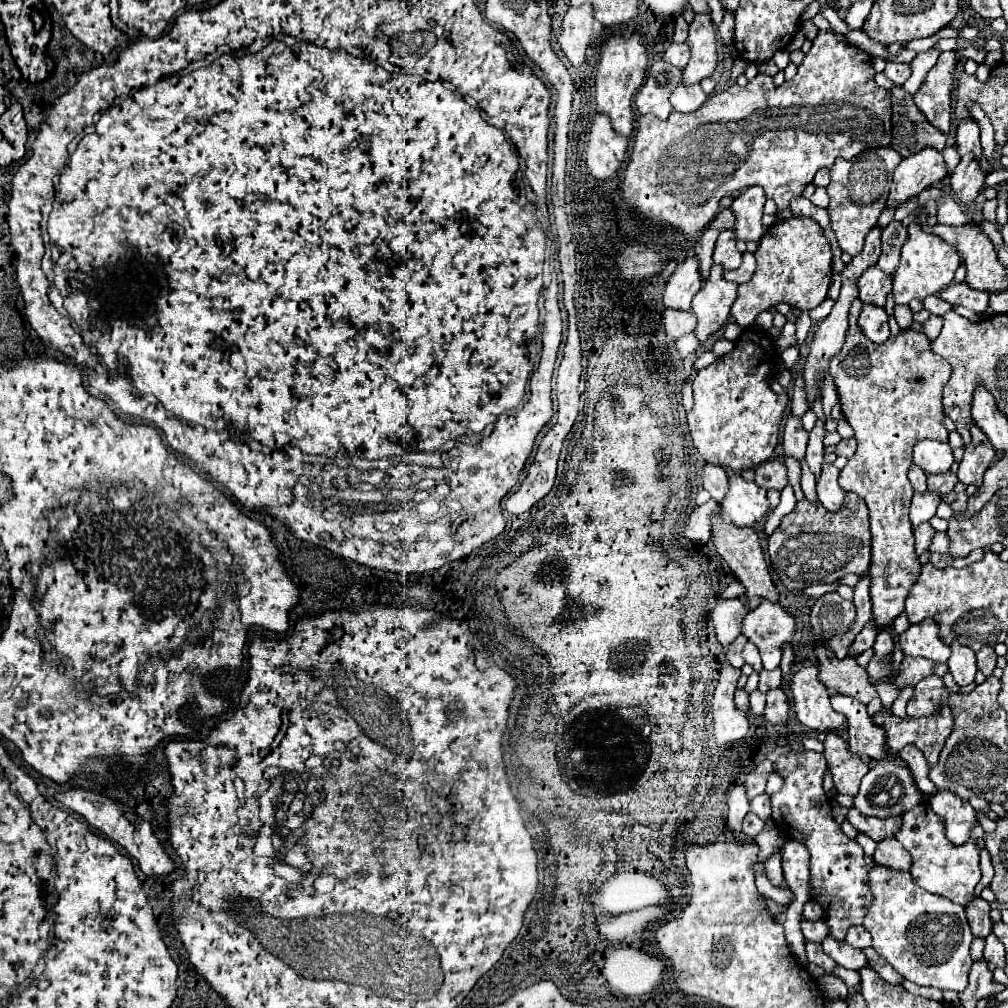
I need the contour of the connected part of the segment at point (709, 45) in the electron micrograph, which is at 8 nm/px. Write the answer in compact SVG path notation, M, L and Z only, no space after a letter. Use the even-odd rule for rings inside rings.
M695 14L689 24L687 44L691 48L691 58L683 68L683 84L697 84L711 76L717 64L715 26L709 14Z

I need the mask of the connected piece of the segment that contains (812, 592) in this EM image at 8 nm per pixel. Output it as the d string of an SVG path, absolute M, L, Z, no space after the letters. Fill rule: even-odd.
M835 582L833 584L823 584L823 586L807 586L807 588L801 590L801 596L803 598L819 598L819 596L823 596L831 590L837 590L837 586L839 584L835 584Z

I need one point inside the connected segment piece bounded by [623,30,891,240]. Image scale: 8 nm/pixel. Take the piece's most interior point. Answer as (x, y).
(778, 137)

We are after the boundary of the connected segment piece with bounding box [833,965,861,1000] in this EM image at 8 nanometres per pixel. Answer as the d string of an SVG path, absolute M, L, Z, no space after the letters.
M836 965L833 974L841 978L847 985L848 995L846 998L847 1000L850 1000L850 998L858 992L858 985L861 981L859 972Z

